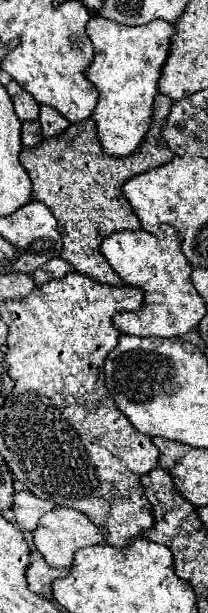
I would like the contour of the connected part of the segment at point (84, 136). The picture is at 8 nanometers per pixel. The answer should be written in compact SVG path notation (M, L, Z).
M158 94L154 98L152 124L136 152L124 158L108 156L102 152L100 142L96 138L96 124L92 118L70 124L56 138L46 138L40 146L22 148L20 164L26 168L32 180L32 198L46 204L54 218L58 220L58 230L62 236L62 252L60 256L70 262L70 266L90 276L96 282L120 286L122 278L110 268L108 260L100 254L100 242L118 230L138 230L140 220L134 214L132 206L122 194L122 184L132 176L146 172L150 168L158 168L174 158L162 138L164 120L170 114L172 98Z

